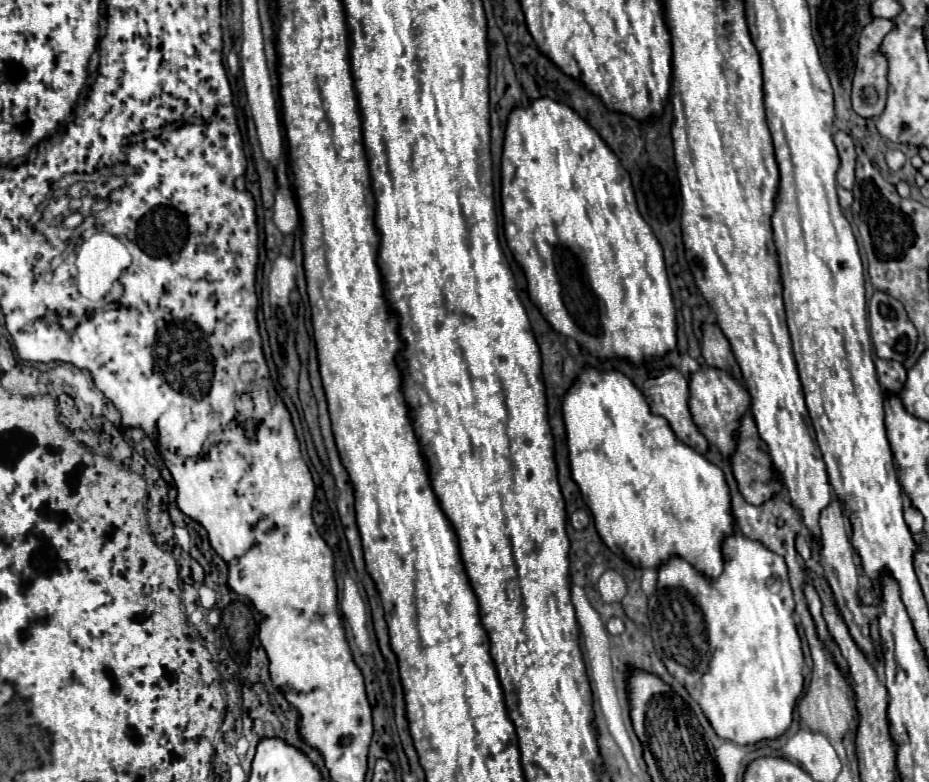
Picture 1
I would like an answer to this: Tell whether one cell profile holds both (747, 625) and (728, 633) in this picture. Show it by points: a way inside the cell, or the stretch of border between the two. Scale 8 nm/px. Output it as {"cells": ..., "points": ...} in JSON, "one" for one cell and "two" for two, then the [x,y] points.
{"cells":"one","points":[[737,626]]}

